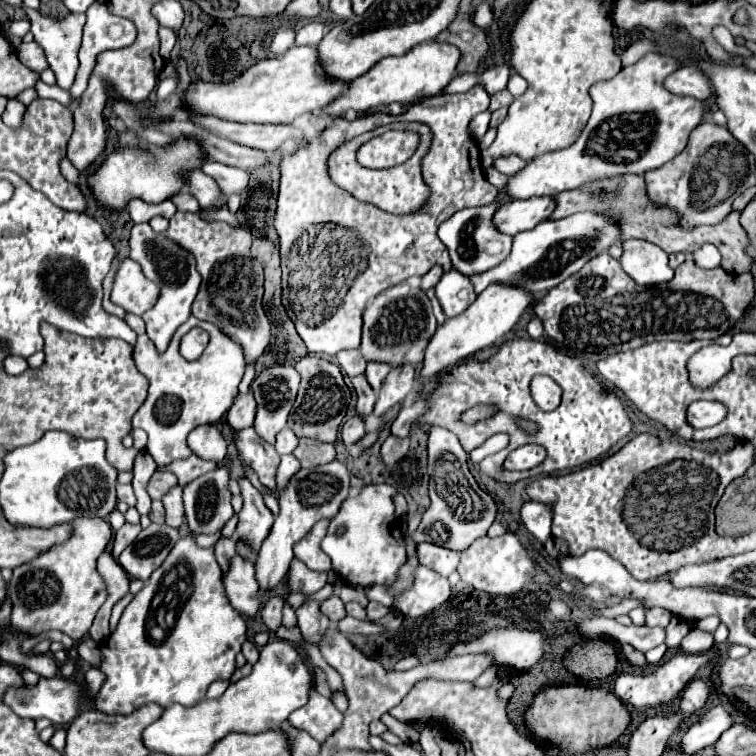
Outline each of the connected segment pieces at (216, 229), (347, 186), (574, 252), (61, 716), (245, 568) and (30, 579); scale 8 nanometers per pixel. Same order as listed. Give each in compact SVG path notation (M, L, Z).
M175 212L169 228L163 232L197 260L197 270L203 276L193 316L205 322L215 322L217 328L233 342L241 344L245 364L255 364L265 352L271 338L271 324L263 312L263 270L251 256L253 236L249 230L229 226L227 222L205 222L199 214Z
M405 122L405 128L409 130L415 130L421 134L421 144L419 144L419 150L403 164L399 166L393 166L393 168L385 168L385 170L371 170L371 168L363 168L359 166L359 162L355 160L355 152L357 148L365 142L365 134L357 136L357 138L351 138L343 144L339 144L327 158L327 170L329 170L329 176L331 180L343 188L345 192L349 192L353 198L357 198L359 202L367 202L367 204L373 204L389 214L397 214L397 216L403 216L403 214L417 214L429 200L431 196L431 190L423 178L423 172L421 172L421 160L425 158L425 154L429 152L431 148L431 130L421 124L421 122Z
M583 212L561 220L547 220L541 222L535 230L515 234L509 258L483 274L471 276L469 280L473 282L477 294L483 292L491 282L513 282L533 294L543 294L567 280L571 274L579 272L591 258L607 252L617 242L621 242L621 228L615 218L607 214Z
M41 678L35 686L9 686L3 694L3 704L7 704L21 718L47 718L53 724L71 724L79 714L79 704L83 698L83 682L69 678Z
M235 556L223 580L231 606L239 614L253 618L263 606L263 590L259 588L259 582L255 578L255 566L245 558Z
M77 518L71 524L73 524L73 532L65 542L59 542L49 550L41 552L37 558L13 568L13 576L9 582L9 598L13 604L11 624L15 626L15 630L19 630L25 636L27 634L35 636L47 630L61 630L73 640L81 640L89 632L97 610L107 600L107 586L97 570L97 560L113 538L111 526L103 518Z

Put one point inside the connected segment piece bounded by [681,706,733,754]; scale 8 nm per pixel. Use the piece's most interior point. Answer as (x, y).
(706, 732)

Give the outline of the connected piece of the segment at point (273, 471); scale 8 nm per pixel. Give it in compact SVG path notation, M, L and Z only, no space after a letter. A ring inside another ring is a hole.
M253 428L239 430L237 450L241 458L257 472L261 484L269 488L271 492L277 490L277 466L279 466L279 454L271 444L267 444Z

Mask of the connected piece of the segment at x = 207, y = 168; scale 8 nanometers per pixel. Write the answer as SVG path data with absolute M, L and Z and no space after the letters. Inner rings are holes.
M205 160L203 166L201 166L201 170L207 176L211 176L217 182L219 190L223 190L225 194L237 194L237 192L241 192L247 186L247 182L249 182L249 172L235 170L231 166L221 164L221 162Z

